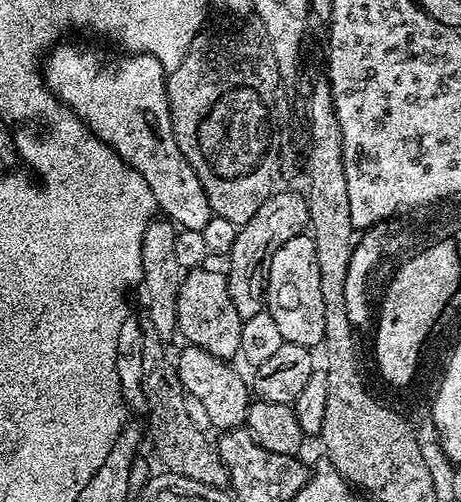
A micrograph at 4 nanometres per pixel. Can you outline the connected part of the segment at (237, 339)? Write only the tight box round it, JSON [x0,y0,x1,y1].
[176,268,243,360]

